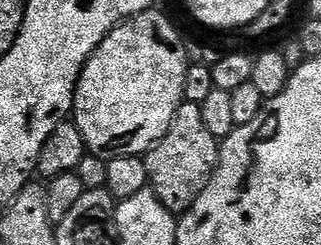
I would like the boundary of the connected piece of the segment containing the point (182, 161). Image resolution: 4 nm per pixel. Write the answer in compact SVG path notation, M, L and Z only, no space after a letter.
M181 103L178 113L174 113L174 121L170 121L170 129L147 151L143 160L148 187L171 215L179 217L192 208L220 161L220 143L206 130L200 104Z

